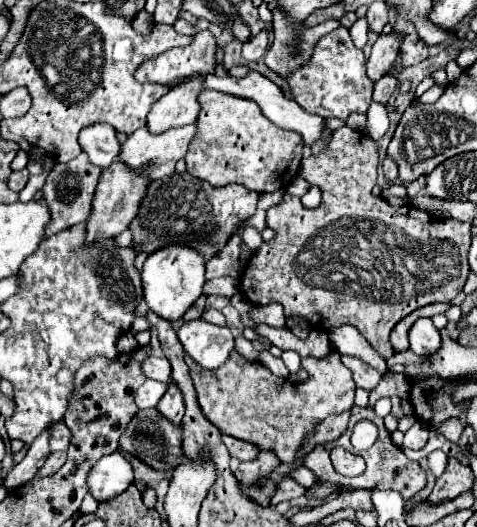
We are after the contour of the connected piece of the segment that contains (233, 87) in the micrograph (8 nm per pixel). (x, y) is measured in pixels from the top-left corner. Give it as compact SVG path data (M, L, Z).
M251 71L251 73L249 73L247 77L243 77L243 79L209 75L209 77L205 79L205 83L207 83L207 89L215 89L215 91L223 91L223 93L231 93L231 95L245 97L245 99L253 99L253 101L261 107L263 115L265 115L269 121L273 121L273 123L275 123L277 127L281 127L281 129L293 129L293 131L301 133L303 143L309 145L309 147L313 147L313 143L317 143L317 141L321 139L323 131L327 129L323 117L313 115L313 113L309 113L309 111L303 111L303 107L299 107L299 103L295 103L295 99L287 99L281 87L277 87L271 79L263 77L263 75L257 73L257 71Z

